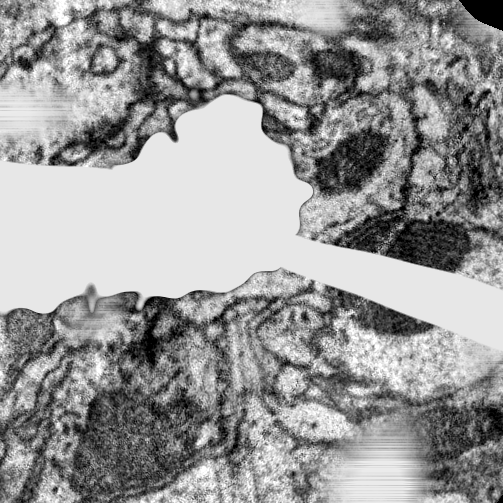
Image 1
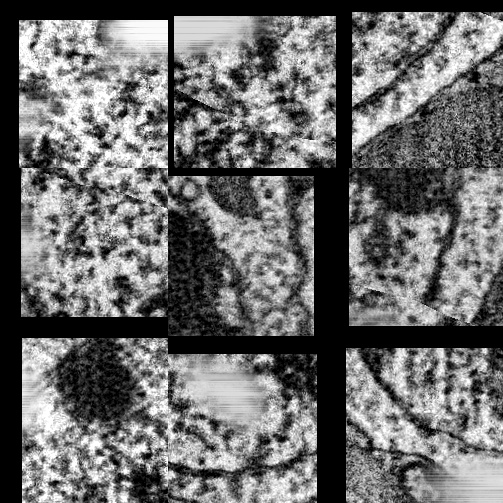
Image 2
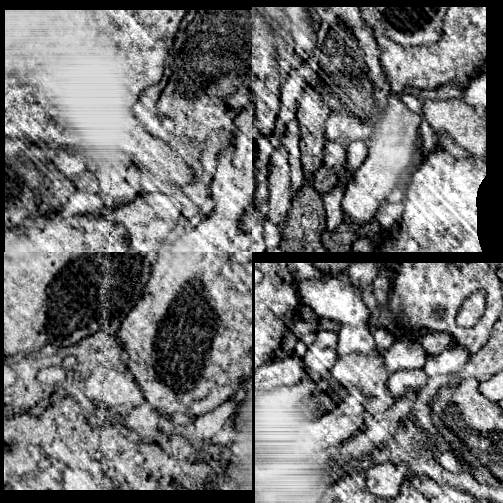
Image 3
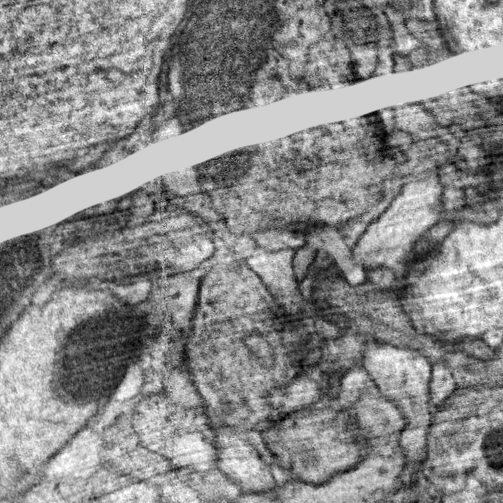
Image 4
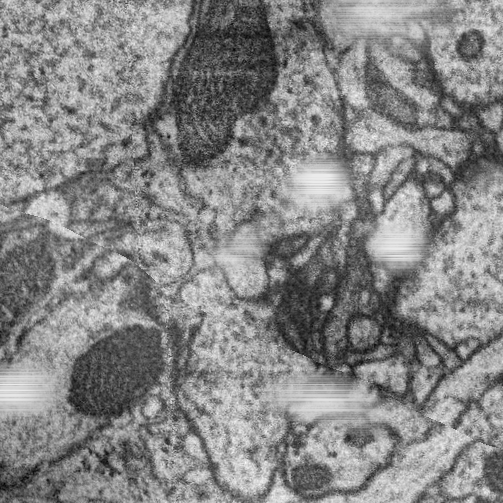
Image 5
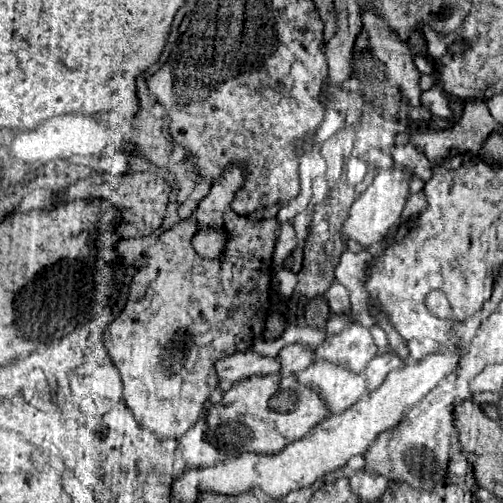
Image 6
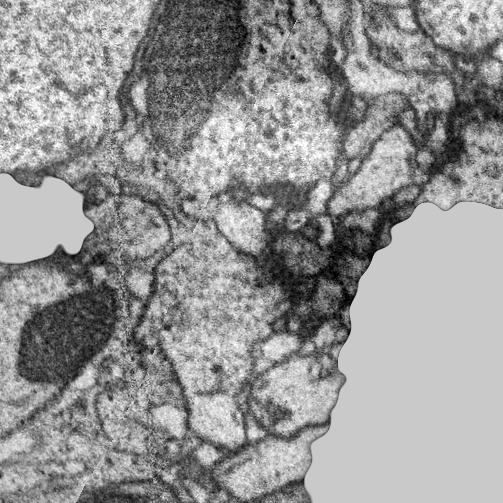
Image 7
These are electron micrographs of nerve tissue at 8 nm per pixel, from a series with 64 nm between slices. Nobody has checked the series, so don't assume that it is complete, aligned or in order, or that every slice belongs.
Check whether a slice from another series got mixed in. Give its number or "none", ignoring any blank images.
2

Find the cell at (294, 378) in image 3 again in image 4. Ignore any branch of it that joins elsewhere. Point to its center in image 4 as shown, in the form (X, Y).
(303, 394)

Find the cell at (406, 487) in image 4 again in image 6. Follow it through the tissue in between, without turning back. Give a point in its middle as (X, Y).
(355, 347)

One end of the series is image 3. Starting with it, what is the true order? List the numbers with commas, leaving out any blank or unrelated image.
3, 1, 6, 5, 7, 4

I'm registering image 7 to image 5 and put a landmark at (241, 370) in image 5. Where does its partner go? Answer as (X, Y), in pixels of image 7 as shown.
(211, 304)

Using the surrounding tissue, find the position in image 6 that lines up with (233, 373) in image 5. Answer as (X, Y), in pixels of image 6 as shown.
(162, 325)

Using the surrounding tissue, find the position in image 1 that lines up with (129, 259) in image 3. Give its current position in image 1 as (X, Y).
(334, 298)

